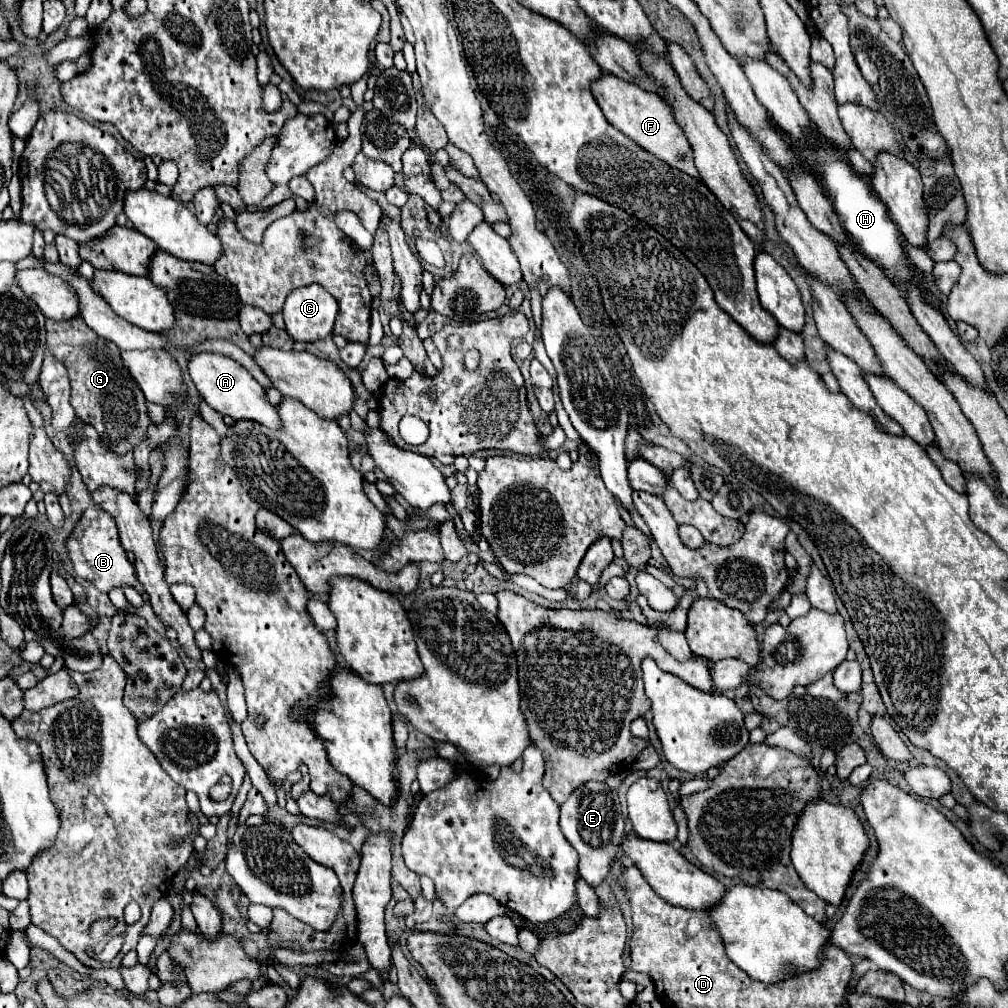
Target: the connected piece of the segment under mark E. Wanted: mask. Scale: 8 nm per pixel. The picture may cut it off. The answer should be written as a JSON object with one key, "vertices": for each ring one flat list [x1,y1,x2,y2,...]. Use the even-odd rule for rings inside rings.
{"vertices":[[587,781,581,787,577,787,559,809,561,809,561,819,559,819,561,833,565,835,565,839,571,843,571,847,579,855,579,875,591,887,595,887,607,877,611,861,625,835,623,831,625,821,621,815,619,797,605,783]]}

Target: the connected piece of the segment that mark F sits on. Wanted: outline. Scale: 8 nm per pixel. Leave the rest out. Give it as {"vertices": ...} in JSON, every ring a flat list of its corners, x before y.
{"vertices":[[603,73,599,79,595,79,591,83,591,91,593,91,593,97,595,97,597,105,601,107,605,119,615,129,619,129,623,135,627,135,631,141,635,141,641,149,649,151,651,155,665,161,667,165,671,165,691,177,699,177,695,163,693,163,693,151,691,151,685,135,681,133,681,129,675,125,671,109,665,105,665,101,657,93,649,93,649,91,641,89,639,85,633,85,625,79,613,77,609,73]]}

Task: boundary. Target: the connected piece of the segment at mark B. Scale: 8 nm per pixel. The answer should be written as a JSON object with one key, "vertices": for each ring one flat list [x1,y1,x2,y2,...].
{"vertices":[[95,507,85,509,83,515,79,517,75,529,71,531,71,535,65,543,65,549,67,549,67,557,69,557,75,573,81,579,91,581,99,591,107,593,113,587,131,585,139,593,143,593,141,583,135,577,133,563,129,563,127,553,121,549,121,543,117,537,117,527,113,525,113,517,109,517,109,513,101,513,101,509,95,509]]}

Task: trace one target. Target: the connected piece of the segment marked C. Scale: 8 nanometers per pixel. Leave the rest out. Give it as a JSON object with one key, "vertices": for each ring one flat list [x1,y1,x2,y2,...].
{"vertices":[[317,283,295,289,283,307,285,327,293,341,313,343,333,331,337,301]]}

